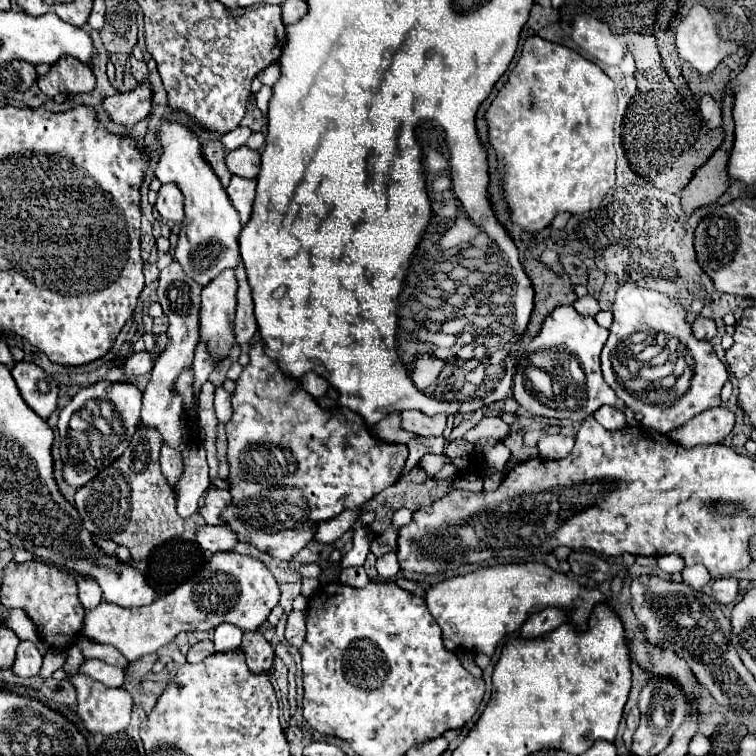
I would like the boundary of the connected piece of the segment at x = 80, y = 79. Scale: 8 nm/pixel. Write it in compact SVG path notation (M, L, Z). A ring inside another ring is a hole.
M65 55L57 63L51 65L49 73L37 79L37 85L47 95L57 93L69 93L77 95L81 91L93 91L95 89L95 75L89 65Z

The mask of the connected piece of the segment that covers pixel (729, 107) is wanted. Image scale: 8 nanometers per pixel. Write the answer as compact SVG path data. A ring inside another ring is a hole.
M727 93L723 99L723 127L727 129L727 137L721 143L721 147L711 155L709 163L697 171L697 175L691 179L689 187L681 193L681 205L685 211L695 211L697 207L703 207L707 203L715 203L729 187L729 173L727 173L727 161L733 149L733 95Z

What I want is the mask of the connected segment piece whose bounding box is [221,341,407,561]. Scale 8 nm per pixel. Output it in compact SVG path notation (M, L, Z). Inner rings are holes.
M261 341L251 345L249 357L251 361L237 379L233 393L233 417L225 423L231 503L221 513L221 521L237 533L241 543L249 543L275 559L289 561L313 539L319 523L337 517L345 509L359 509L373 495L393 485L403 471L407 445L383 441L379 445L359 415L349 409L321 409L297 379L285 375L265 355Z

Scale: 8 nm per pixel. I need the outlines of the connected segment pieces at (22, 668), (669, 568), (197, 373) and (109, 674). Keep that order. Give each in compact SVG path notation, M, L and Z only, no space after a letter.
M23 641L17 647L17 659L13 663L13 673L19 677L33 677L39 673L41 667L41 653L35 643Z
M661 555L659 559L659 569L667 571L667 573L681 573L685 569L685 561L679 559L679 555Z
M201 343L195 349L195 359L193 359L193 391L199 393L201 385L207 381L209 373L213 371L213 361L209 359L209 351L205 351L205 347L201 347Z
M87 659L81 665L79 673L87 673L93 679L97 679L103 685L109 685L109 687L121 687L123 685L123 669L107 665L107 663L99 661L99 659Z

